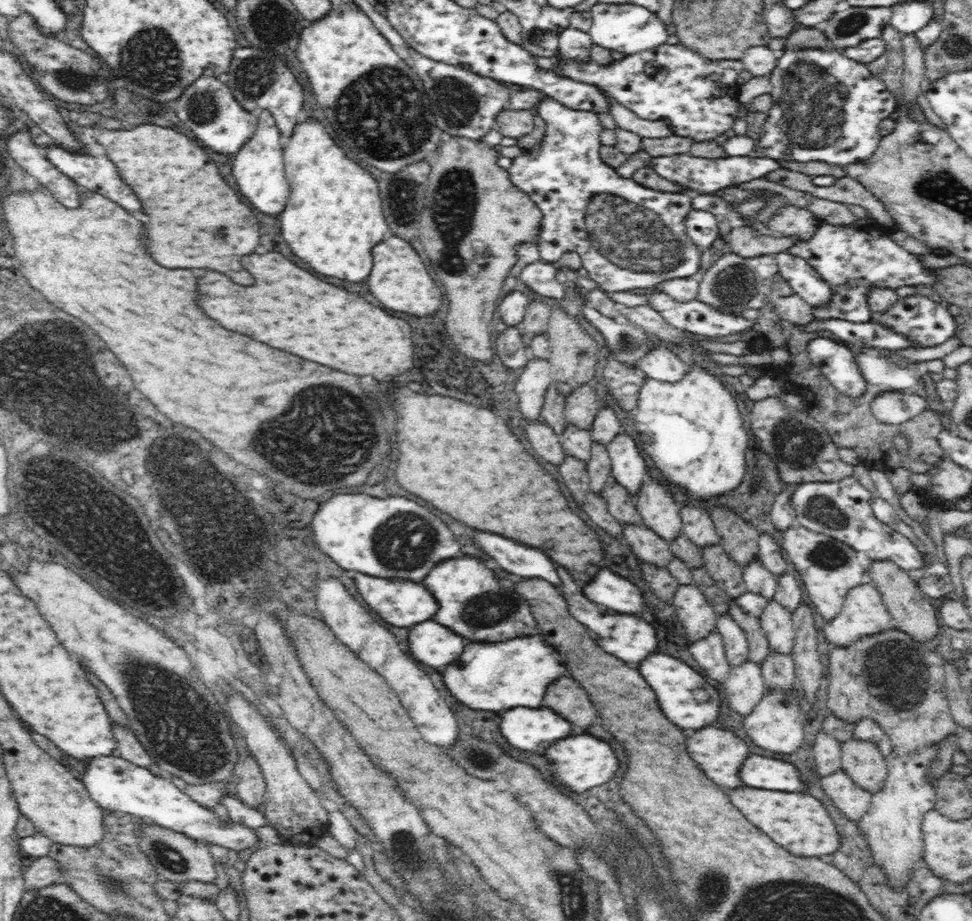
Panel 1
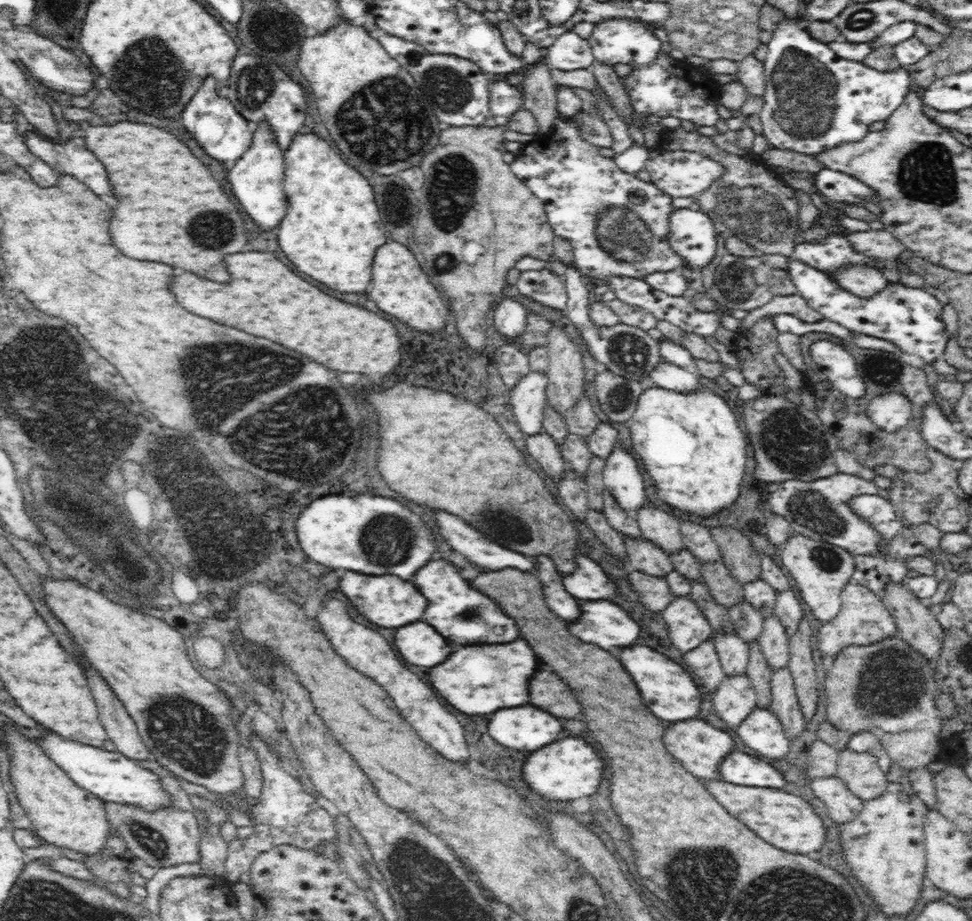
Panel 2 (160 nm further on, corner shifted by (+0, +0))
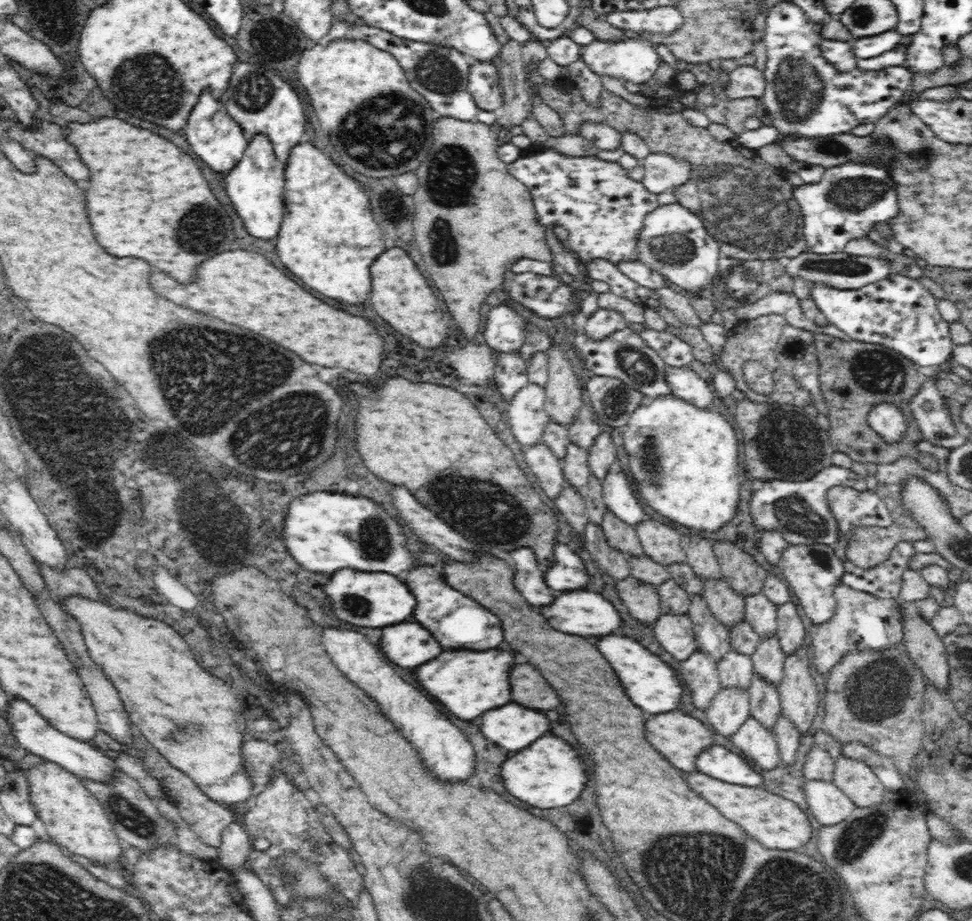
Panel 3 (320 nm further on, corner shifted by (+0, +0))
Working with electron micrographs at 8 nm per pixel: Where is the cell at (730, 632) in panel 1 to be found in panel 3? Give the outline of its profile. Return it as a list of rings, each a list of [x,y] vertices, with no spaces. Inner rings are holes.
[[[732,648],[718,660],[717,671],[723,688],[749,690],[755,676],[750,655],[740,654]]]

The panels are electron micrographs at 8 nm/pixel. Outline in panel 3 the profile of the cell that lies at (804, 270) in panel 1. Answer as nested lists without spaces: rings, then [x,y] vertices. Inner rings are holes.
[[[892,273],[886,279],[856,290],[814,285],[811,298],[828,322],[854,341],[892,348],[918,368],[939,366],[953,353],[950,323],[942,318],[937,307],[938,299],[912,278]]]

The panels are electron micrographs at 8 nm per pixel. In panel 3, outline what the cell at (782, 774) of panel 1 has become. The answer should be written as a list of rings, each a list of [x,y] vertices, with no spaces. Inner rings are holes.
[[[710,746],[696,758],[698,771],[731,785],[763,786],[761,772],[746,763],[746,758],[733,754],[722,746]]]

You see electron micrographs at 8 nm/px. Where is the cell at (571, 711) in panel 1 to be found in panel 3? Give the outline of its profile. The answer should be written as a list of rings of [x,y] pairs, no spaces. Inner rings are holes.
[[[516,663],[509,672],[514,702],[530,706],[534,710],[549,711],[561,708],[562,700],[558,693],[548,685],[536,667],[528,663]]]

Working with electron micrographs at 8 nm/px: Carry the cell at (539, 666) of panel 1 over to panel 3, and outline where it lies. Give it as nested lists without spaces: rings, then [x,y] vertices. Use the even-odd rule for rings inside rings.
[[[498,649],[480,650],[448,650],[438,654],[438,658],[426,662],[426,666],[420,666],[416,670],[416,678],[428,694],[432,694],[448,712],[452,712],[456,718],[472,720],[482,716],[486,710],[492,710],[496,706],[508,704],[510,698],[510,672],[516,664],[514,657],[507,652]]]

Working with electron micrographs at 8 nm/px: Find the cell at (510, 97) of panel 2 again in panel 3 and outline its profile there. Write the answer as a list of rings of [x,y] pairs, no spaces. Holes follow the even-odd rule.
[[[472,60],[466,88],[482,110],[494,112],[504,104],[497,63]]]

